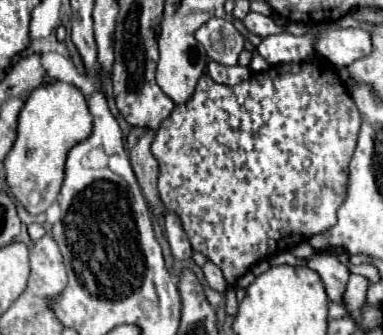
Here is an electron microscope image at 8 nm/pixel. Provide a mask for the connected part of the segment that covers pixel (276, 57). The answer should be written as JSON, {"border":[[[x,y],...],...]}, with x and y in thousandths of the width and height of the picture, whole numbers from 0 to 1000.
{"border":[[[809,87],[799,104],[778,110],[752,93],[689,110],[684,128],[668,140],[668,152],[705,188],[762,188],[762,182],[794,182],[815,158],[820,128],[820,93]]]}

